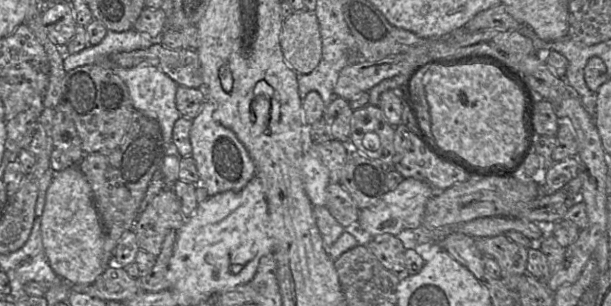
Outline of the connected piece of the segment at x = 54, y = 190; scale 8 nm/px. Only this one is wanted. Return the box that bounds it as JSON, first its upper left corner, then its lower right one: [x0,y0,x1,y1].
[41,165,114,285]

